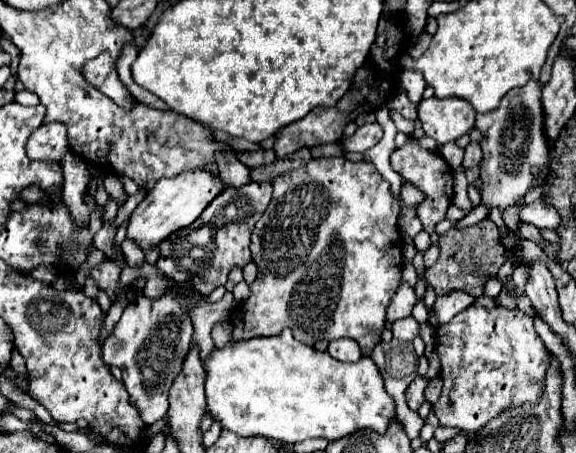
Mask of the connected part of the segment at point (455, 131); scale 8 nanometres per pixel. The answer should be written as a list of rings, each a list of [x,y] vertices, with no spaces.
[[[423,99],[419,103],[419,121],[423,123],[423,131],[427,137],[435,139],[437,145],[445,145],[451,143],[459,137],[463,137],[465,133],[469,133],[473,129],[473,121],[475,121],[475,111],[473,107],[469,107],[469,103],[465,103],[465,99]]]

